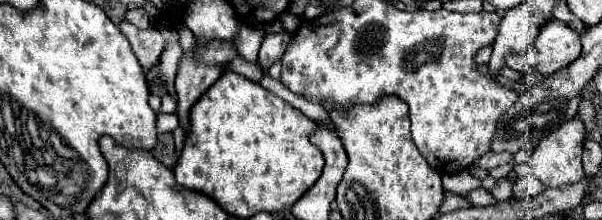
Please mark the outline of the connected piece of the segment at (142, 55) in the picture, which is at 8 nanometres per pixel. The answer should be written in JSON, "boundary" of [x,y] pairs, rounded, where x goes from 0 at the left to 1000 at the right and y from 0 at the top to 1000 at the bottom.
{"boundary":[[[201,95],[198,132],[204,141],[204,159],[211,159],[218,223],[231,277],[231,295],[248,323],[261,295],[261,277],[267,268],[271,232],[274,232],[274,177],[264,141],[234,141],[224,132],[224,114],[218,114],[214,95]]]}

